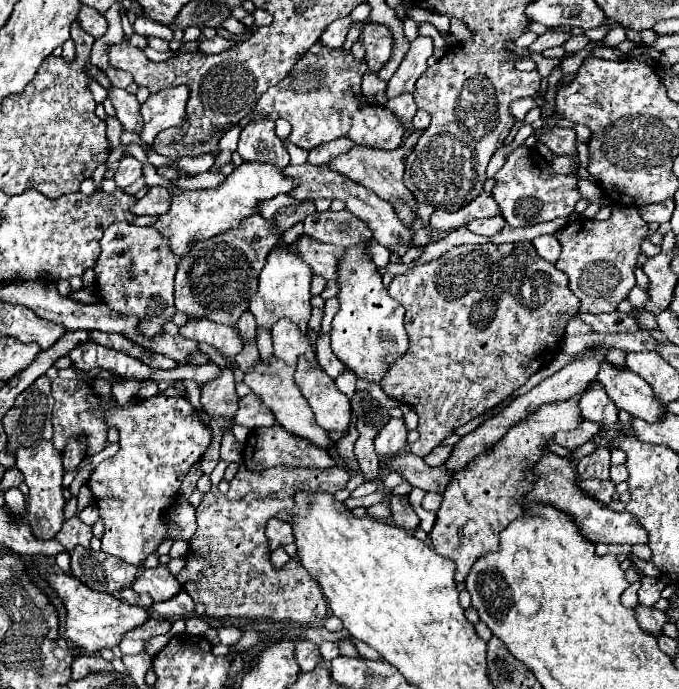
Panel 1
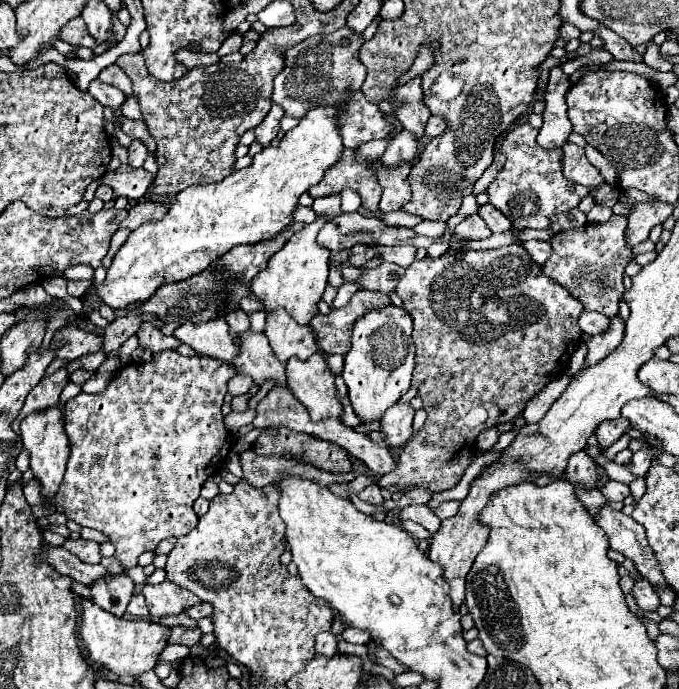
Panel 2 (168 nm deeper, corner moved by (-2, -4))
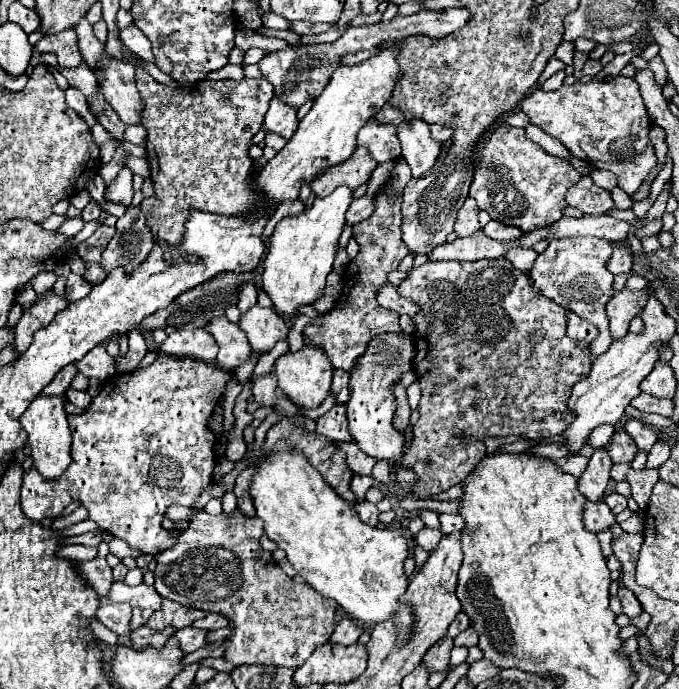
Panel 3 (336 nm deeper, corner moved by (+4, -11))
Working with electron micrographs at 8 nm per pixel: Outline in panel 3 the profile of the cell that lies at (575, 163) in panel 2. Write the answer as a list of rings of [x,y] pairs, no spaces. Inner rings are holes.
[[[581,176],[575,186],[571,186],[565,194],[569,206],[579,208],[583,214],[605,214],[613,208],[611,194],[593,184],[589,176]]]

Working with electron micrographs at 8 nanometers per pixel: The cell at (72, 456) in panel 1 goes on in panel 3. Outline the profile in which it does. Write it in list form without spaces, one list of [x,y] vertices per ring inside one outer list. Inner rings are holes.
[[[159,354],[147,368],[129,374],[113,374],[83,414],[67,416],[73,434],[73,462],[67,472],[59,480],[45,480],[34,467],[24,473],[21,486],[23,514],[41,522],[43,518],[59,518],[69,504],[79,502],[87,508],[89,520],[93,520],[99,530],[125,540],[133,550],[159,554],[173,548],[181,532],[163,528],[163,520],[167,518],[165,512],[171,504],[195,504],[201,492],[213,482],[213,468],[217,464],[217,456],[213,454],[215,434],[209,430],[207,422],[229,380],[233,380],[233,372],[219,368],[217,364],[165,354]]]

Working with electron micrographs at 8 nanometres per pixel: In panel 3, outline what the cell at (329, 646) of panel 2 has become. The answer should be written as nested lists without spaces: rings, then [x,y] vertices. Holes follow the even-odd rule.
[[[343,618],[343,620],[337,624],[337,628],[335,628],[335,632],[333,632],[333,636],[331,636],[329,642],[341,644],[341,646],[351,646],[351,644],[357,642],[357,638],[361,636],[361,632],[363,632],[363,628],[359,628],[353,620]]]

